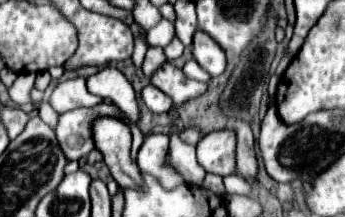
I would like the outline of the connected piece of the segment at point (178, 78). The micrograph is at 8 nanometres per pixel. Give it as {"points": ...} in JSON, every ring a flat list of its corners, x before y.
{"points":[[165,61,153,75,151,83,159,87,163,93,173,97,173,103,179,107,189,99,199,97,207,91,207,85,195,79,189,79,179,67,175,67,171,61]]}

